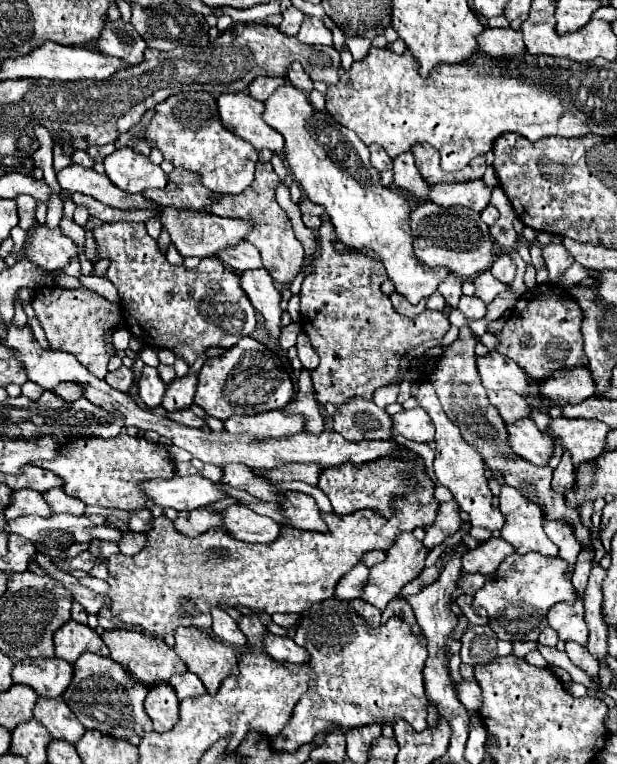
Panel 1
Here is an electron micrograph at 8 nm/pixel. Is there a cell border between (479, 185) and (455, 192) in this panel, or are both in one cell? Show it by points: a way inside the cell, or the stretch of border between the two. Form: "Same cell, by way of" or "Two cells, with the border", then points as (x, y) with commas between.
Same cell, by way of (467, 192)

